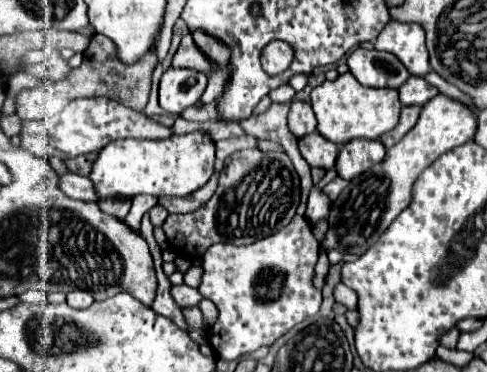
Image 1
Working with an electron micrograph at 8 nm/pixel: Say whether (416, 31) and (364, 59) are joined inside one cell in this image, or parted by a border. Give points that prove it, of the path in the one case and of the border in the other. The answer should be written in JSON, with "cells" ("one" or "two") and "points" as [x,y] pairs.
{"cells":"two","points":[[375,48],[393,53],[405,65],[407,71],[412,76]]}

